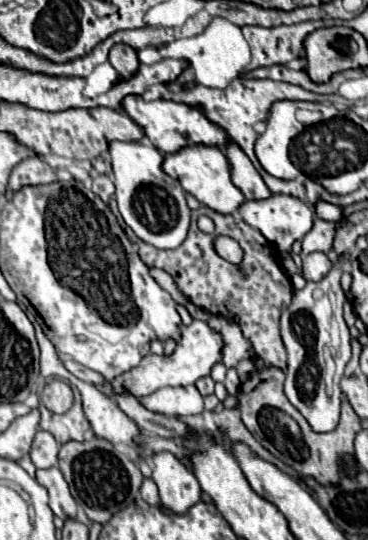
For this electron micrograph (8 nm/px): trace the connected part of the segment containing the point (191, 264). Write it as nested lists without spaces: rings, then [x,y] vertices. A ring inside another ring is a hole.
[[[201,205],[199,209],[193,211],[189,235],[183,241],[183,245],[179,245],[179,249],[171,249],[171,251],[155,249],[153,245],[139,241],[139,237],[135,237],[135,233],[131,233],[131,229],[127,231],[127,235],[131,241],[137,243],[139,257],[149,267],[159,267],[159,269],[167,271],[173,277],[177,289],[193,305],[201,307],[203,311],[207,311],[211,315],[221,315],[229,321],[235,321],[241,327],[245,339],[251,343],[257,357],[261,357],[263,361],[267,361],[269,365],[275,365],[279,369],[287,367],[287,351],[283,349],[283,341],[281,341],[281,333],[279,333],[279,317],[281,317],[283,309],[287,309],[287,305],[291,303],[291,297],[293,297],[291,279],[283,271],[281,261],[275,253],[275,247],[257,229],[251,229],[237,213],[223,215],[223,213],[215,213],[213,209],[207,209],[205,205]],[[199,215],[209,215],[213,219],[213,223],[215,223],[213,235],[199,231],[199,227],[197,227]],[[217,235],[227,235],[227,237],[233,237],[239,241],[239,245],[245,251],[243,261],[239,265],[233,265],[217,255],[217,251],[213,247]]]

